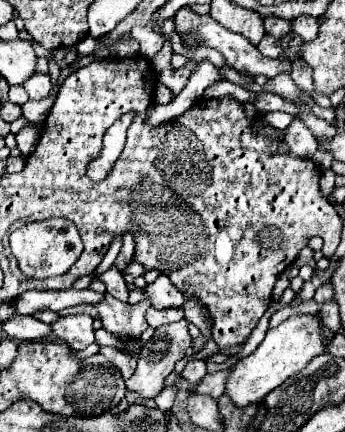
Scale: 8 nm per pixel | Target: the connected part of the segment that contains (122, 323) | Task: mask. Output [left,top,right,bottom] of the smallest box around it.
[94,294,150,338]

